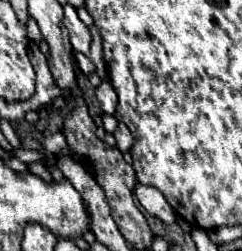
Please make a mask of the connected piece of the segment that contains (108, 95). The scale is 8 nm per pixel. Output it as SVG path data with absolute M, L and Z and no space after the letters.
M104 79L104 81L100 83L100 87L96 89L96 97L98 97L98 103L100 103L102 111L108 113L108 115L114 115L118 99L116 99L116 91L114 91L114 87L110 85L108 79Z

